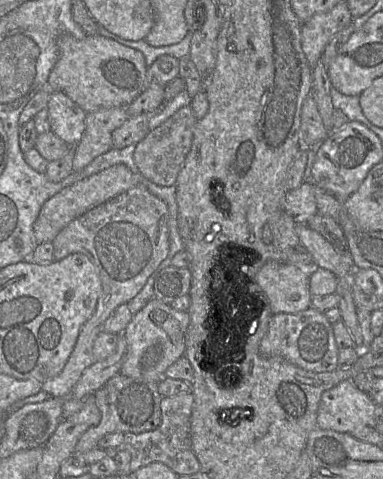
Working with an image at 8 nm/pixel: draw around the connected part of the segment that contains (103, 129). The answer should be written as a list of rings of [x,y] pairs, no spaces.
[[[125,107],[103,108],[86,113],[85,131],[79,143],[75,145],[72,171],[81,171],[97,156],[110,150],[112,133],[128,118]]]

